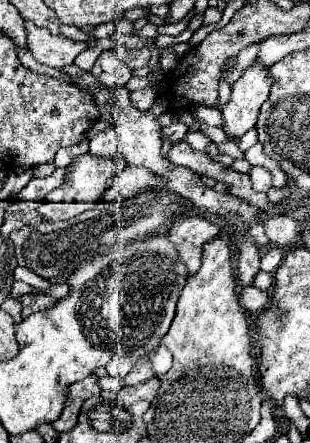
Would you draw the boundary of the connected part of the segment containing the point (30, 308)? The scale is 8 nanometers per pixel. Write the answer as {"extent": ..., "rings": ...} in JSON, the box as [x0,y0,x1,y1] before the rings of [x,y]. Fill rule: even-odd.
{"extent":[20,294,52,318],"rings":[[[30,294],[30,296],[20,298],[20,302],[24,306],[22,308],[22,318],[28,318],[30,314],[34,314],[38,310],[46,310],[48,306],[52,306],[52,300],[48,296],[44,296],[44,294]]]}

